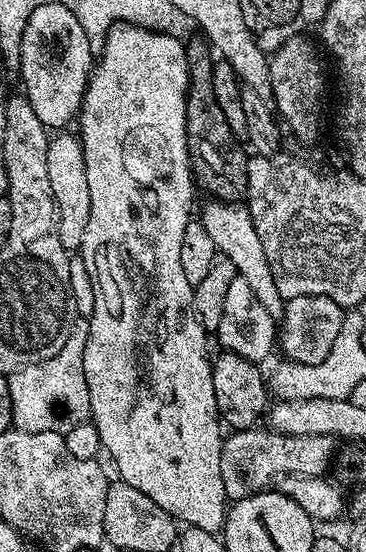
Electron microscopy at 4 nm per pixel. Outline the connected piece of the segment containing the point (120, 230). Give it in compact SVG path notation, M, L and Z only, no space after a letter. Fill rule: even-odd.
M120 22L110 27L104 35L102 46L102 59L97 59L96 65L93 67L90 80L86 84L86 95L82 101L81 111L76 119L76 130L82 139L82 151L84 152L84 172L88 172L88 192L92 199L92 208L88 212L88 225L84 228L84 240L80 247L80 255L87 265L88 272L91 274L92 284L95 290L95 306L94 311L89 314L88 329L86 330L86 347L84 348L84 380L88 384L88 396L90 397L90 418L95 428L100 432L100 440L102 441L102 449L114 461L114 466L118 469L117 477L123 482L132 484L132 488L140 488L140 492L144 492L144 496L148 496L148 500L156 500L156 504L160 504L160 508L164 508L164 512L168 512L179 523L186 526L195 526L196 528L204 528L204 532L212 532L218 534L225 527L226 512L228 509L228 499L224 492L224 480L220 480L220 452L222 451L222 440L224 437L224 426L218 417L218 409L216 408L216 392L212 392L212 358L206 355L206 338L208 332L196 320L194 309L192 308L192 296L194 288L188 284L188 279L184 277L184 271L180 265L180 240L184 240L184 228L192 220L190 209L193 208L194 194L196 195L196 183L190 172L190 153L188 152L188 140L186 139L186 93L188 92L188 84L190 83L190 61L186 55L186 42L180 38L174 38L170 34L163 34L160 30L148 30L145 26L136 26L133 22Z

